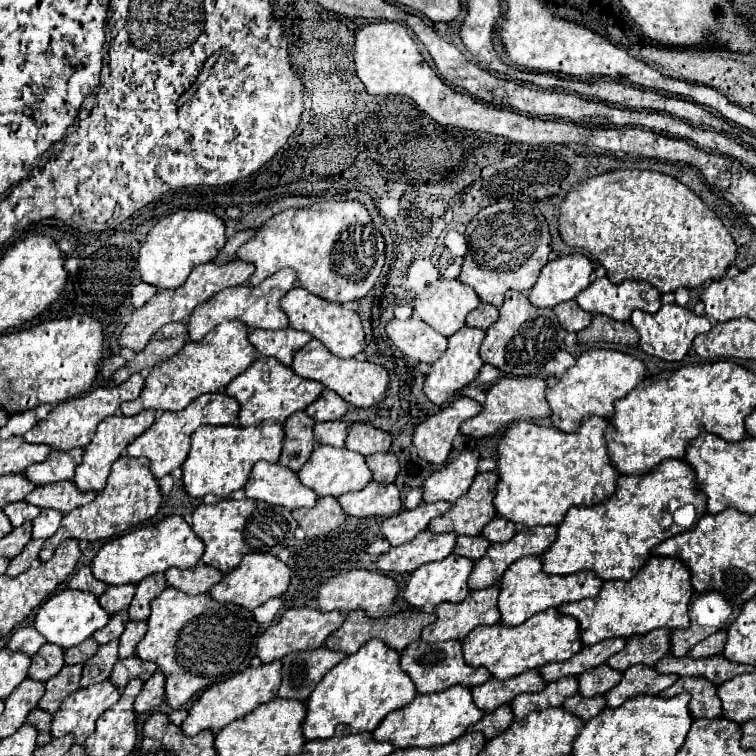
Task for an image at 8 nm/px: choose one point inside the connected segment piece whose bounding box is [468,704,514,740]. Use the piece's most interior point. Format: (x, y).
(491, 725)

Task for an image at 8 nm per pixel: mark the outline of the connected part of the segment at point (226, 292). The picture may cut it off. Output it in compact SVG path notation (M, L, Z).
M284 268L276 272L272 278L264 280L260 286L236 286L236 288L224 288L216 296L212 296L208 302L200 304L190 320L188 320L188 336L190 340L202 340L210 330L214 330L224 320L242 320L250 328L268 328L268 330L282 330L288 326L288 316L284 316L284 310L280 308L280 298L296 286L296 272L290 268Z

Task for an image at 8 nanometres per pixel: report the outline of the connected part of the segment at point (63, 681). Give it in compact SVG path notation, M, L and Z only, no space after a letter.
M80 664L64 666L56 676L52 676L46 682L46 694L42 696L38 708L54 714L60 708L64 696L70 696L72 692L80 690L80 676L82 676Z

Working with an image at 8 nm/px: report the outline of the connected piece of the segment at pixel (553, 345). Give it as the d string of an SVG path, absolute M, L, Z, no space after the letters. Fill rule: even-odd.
M508 290L504 304L500 306L500 318L486 330L486 338L480 346L480 356L486 364L496 366L508 376L532 376L544 370L544 364L564 348L568 332L560 328L552 308L536 308L528 296L518 290Z

